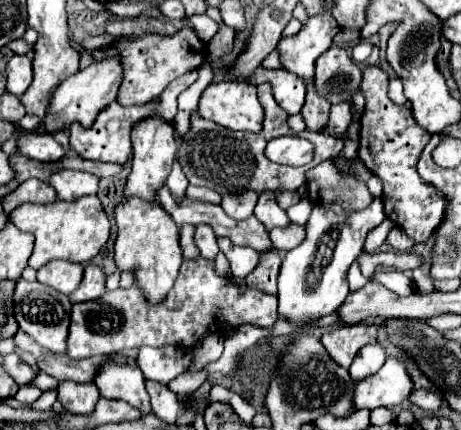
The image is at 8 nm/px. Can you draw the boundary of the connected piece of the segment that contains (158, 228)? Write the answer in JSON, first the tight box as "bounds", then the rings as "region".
{"bounds":[114,198,182,304],"region":[[[140,198],[122,200],[118,204],[116,226],[118,236],[114,242],[114,262],[118,270],[132,272],[136,276],[138,288],[144,292],[148,304],[162,302],[174,286],[178,268],[182,264],[182,248],[178,242],[180,228],[158,202],[146,202]]]}

